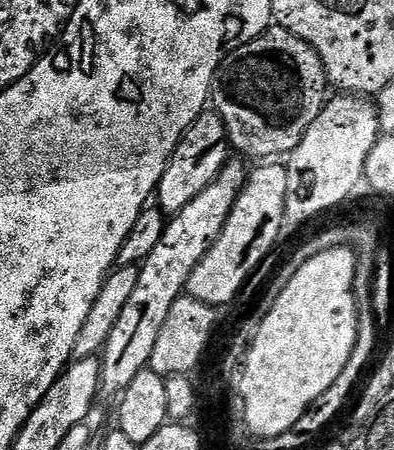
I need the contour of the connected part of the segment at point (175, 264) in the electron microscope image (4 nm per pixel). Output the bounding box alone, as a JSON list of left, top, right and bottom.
[101,161,248,396]

